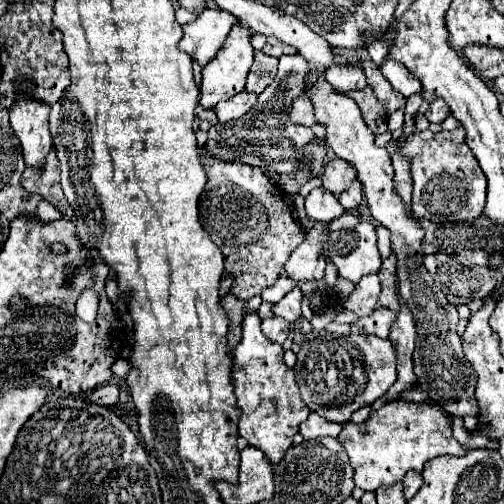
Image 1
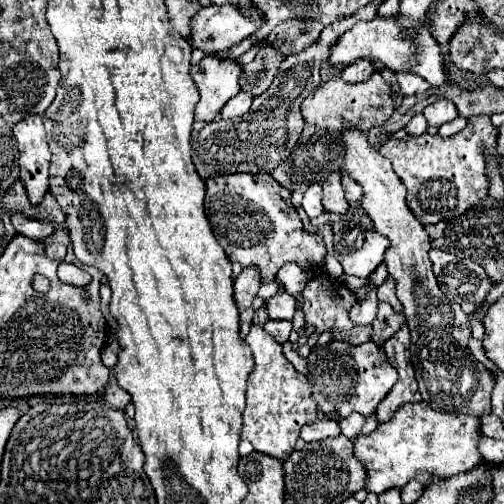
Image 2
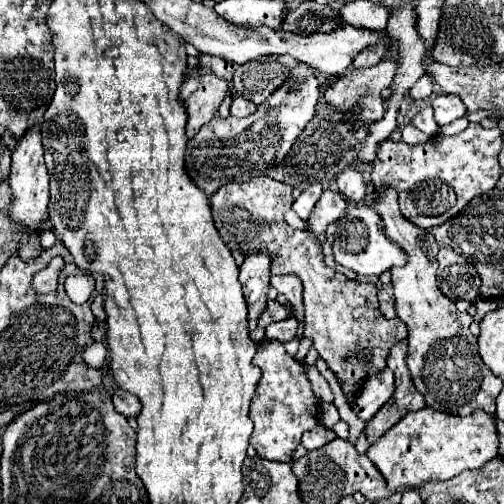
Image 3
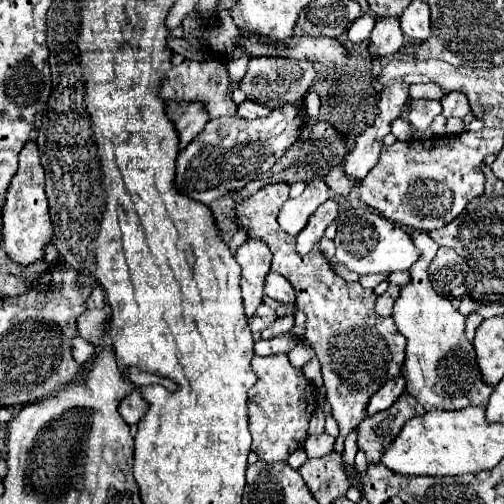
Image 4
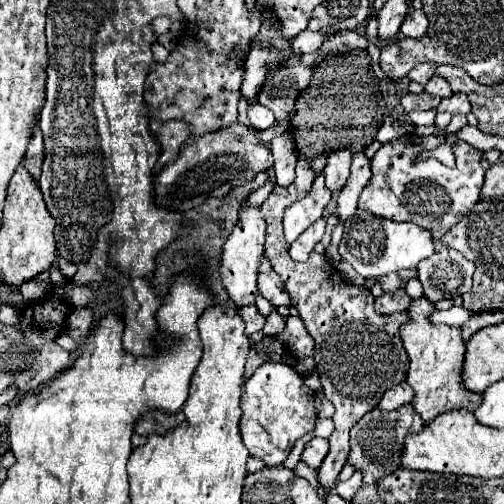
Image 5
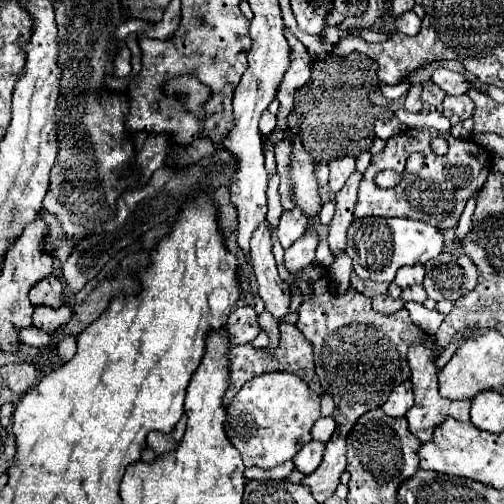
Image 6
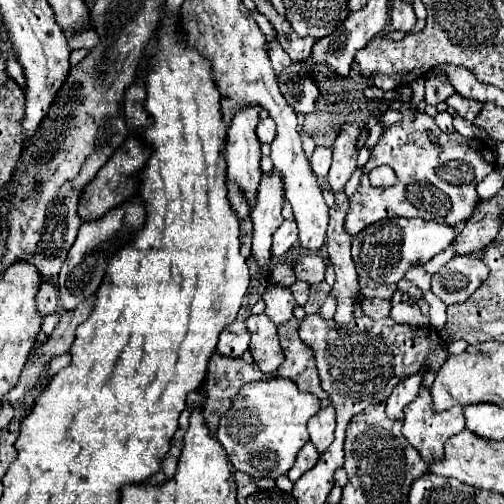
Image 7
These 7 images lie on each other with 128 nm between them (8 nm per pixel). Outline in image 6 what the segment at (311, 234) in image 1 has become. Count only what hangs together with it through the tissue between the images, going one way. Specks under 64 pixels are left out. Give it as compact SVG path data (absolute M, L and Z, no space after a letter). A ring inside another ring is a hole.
M264 222L250 240L250 254L252 254L252 268L256 274L258 294L266 304L266 310L282 320L290 306L290 290L284 284L284 280L278 276L276 262L272 256L272 242L270 242L270 230Z

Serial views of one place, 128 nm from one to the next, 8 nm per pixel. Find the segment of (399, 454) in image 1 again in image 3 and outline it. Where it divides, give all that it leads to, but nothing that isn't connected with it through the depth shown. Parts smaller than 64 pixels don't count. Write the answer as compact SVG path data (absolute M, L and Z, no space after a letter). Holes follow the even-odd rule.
M432 408L408 412L404 420L394 424L376 444L370 444L366 456L380 470L390 492L404 486L420 486L426 482L444 482L464 470L484 466L498 456L498 436L494 416L476 410L468 416L452 416Z

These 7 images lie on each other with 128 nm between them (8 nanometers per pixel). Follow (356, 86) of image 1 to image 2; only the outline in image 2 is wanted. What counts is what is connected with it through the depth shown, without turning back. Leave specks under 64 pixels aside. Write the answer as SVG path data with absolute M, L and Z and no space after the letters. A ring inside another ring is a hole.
M358 60L358 62L354 62L354 64L346 66L346 68L342 68L340 78L346 80L346 82L356 84L356 82L368 80L368 78L372 76L372 72L374 72L374 64L372 64L370 60Z

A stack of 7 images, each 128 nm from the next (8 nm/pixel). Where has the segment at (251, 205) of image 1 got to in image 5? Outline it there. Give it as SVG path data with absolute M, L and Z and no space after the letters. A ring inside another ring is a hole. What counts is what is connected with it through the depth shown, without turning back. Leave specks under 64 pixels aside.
M300 160L300 170L294 182L286 188L276 186L270 192L266 200L268 260L272 262L272 268L278 272L288 294L292 296L292 306L300 312L300 318L306 330L316 340L316 352L314 352L316 370L320 374L320 382L326 398L336 408L332 416L336 428L328 438L330 452L318 470L320 484L332 488L350 452L350 444L348 444L350 428L366 412L374 410L374 406L378 404L380 396L386 390L390 390L394 384L406 378L408 354L404 352L398 328L400 324L404 324L404 320L408 320L408 312L380 316L374 310L374 296L370 294L370 290L364 286L354 286L354 284L350 286L348 282L344 282L326 254L312 252L304 264L294 262L288 256L288 242L284 240L284 234L282 234L282 214L292 202L300 200L310 190L312 180L314 180L314 172L310 170L310 164L306 160ZM358 324L364 324L364 326L358 326Z

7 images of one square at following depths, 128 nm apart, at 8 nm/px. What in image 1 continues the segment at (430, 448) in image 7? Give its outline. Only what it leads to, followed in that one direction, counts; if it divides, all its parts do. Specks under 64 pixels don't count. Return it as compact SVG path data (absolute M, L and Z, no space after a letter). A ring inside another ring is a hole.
M316 80L306 90L308 98L314 104L316 122L326 128L326 144L334 150L334 154L358 170L358 180L364 186L364 196L370 206L374 220L384 224L392 232L392 250L398 258L398 280L400 280L400 296L408 302L414 320L416 320L416 350L414 350L414 374L420 380L422 388L428 396L448 410L452 416L464 418L474 416L478 410L478 402L474 398L476 376L470 368L470 362L464 358L460 336L456 334L458 312L452 302L448 302L446 294L434 284L432 276L422 266L422 228L418 218L408 218L404 202L398 198L392 186L392 160L386 148L376 146L374 132L364 124L362 112L352 98L346 94L338 94L326 80Z

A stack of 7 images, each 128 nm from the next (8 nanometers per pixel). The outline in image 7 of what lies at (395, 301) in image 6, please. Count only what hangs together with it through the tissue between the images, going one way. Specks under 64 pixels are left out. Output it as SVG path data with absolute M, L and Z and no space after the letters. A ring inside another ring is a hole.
M364 298L362 300L362 308L374 320L388 318L390 310L392 310L392 302L390 300L380 300L380 298Z

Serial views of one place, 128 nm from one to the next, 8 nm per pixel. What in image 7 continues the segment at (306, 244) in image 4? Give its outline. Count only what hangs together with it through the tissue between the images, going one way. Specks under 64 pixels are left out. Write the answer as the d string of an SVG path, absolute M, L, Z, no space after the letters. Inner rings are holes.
M284 260L284 262L278 262L274 266L274 270L272 270L272 282L290 286L294 280L296 280L296 276L292 272L292 260Z

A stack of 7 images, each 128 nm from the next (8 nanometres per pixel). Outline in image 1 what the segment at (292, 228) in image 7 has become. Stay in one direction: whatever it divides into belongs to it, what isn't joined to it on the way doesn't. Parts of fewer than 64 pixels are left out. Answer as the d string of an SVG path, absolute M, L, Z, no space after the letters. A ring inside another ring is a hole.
M314 188L308 196L306 196L306 214L312 220L320 220L320 222L330 222L334 218L340 218L346 210L342 208L342 204L338 202L336 196L332 196L332 192L328 192L326 188Z

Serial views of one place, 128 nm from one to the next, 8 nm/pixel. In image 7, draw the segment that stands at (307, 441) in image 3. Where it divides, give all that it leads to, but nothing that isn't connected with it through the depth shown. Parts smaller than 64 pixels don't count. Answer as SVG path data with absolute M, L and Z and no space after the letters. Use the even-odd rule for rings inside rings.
M308 442L308 444L304 444L304 448L298 452L298 456L296 456L296 462L294 462L294 466L290 468L290 472L286 474L292 482L296 482L304 472L308 472L314 464L316 464L316 460L320 458L320 452L314 448L314 444L312 442Z

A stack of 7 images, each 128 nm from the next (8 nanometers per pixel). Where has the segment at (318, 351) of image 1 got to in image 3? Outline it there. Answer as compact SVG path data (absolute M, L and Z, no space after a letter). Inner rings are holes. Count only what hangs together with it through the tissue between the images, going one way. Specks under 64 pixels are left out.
M384 368L376 376L368 376L360 386L360 396L352 400L352 410L364 422L368 422L394 394L394 374L390 368Z

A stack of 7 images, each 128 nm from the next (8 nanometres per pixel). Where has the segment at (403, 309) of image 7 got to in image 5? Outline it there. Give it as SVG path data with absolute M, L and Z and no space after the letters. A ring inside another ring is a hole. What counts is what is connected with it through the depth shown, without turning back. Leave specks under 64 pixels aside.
M452 306L450 310L438 310L434 312L432 320L434 322L442 322L442 324L454 324L454 326L462 326L474 312L464 308L464 306Z

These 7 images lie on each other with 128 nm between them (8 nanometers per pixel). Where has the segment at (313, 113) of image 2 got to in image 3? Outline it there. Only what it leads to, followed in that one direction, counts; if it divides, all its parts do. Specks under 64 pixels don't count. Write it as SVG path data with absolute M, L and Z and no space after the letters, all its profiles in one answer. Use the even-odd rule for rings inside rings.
M382 60L380 64L376 64L372 68L366 68L366 70L352 70L350 74L338 76L336 82L326 88L324 102L330 104L330 106L334 106L338 112L342 112L342 116L346 118L346 122L354 120L354 114L356 114L354 108L358 106L362 120L368 122L368 124L372 124L372 122L383 118L386 112L381 92L392 84L394 72L396 72L396 62L394 60Z

